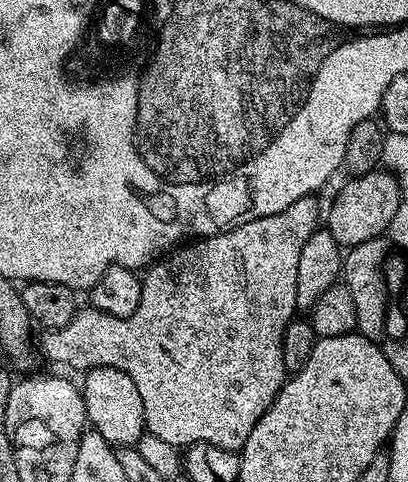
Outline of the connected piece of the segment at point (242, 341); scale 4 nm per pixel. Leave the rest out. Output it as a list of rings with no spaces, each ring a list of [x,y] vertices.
[[[315,195],[298,198],[286,210],[278,210],[278,214],[270,214],[266,218],[254,218],[254,222],[246,222],[242,226],[232,228],[228,232],[220,232],[216,236],[205,236],[195,242],[185,243],[177,247],[171,254],[157,259],[143,273],[142,302],[138,302],[138,310],[130,314],[130,318],[114,318],[110,314],[102,314],[91,306],[81,307],[75,318],[64,328],[53,328],[43,333],[44,337],[38,340],[38,348],[44,351],[48,360],[56,364],[69,364],[72,368],[87,370],[89,368],[117,368],[122,370],[138,386],[138,395],[142,397],[144,407],[144,427],[147,435],[157,436],[166,442],[177,446],[191,446],[193,444],[209,444],[239,453],[244,447],[246,438],[250,438],[250,430],[266,414],[276,396],[280,392],[286,379],[284,363],[282,362],[282,334],[286,326],[297,315],[296,291],[298,290],[298,257],[302,255],[302,246],[306,246],[306,238],[318,231],[322,220],[322,208],[316,205]]]

